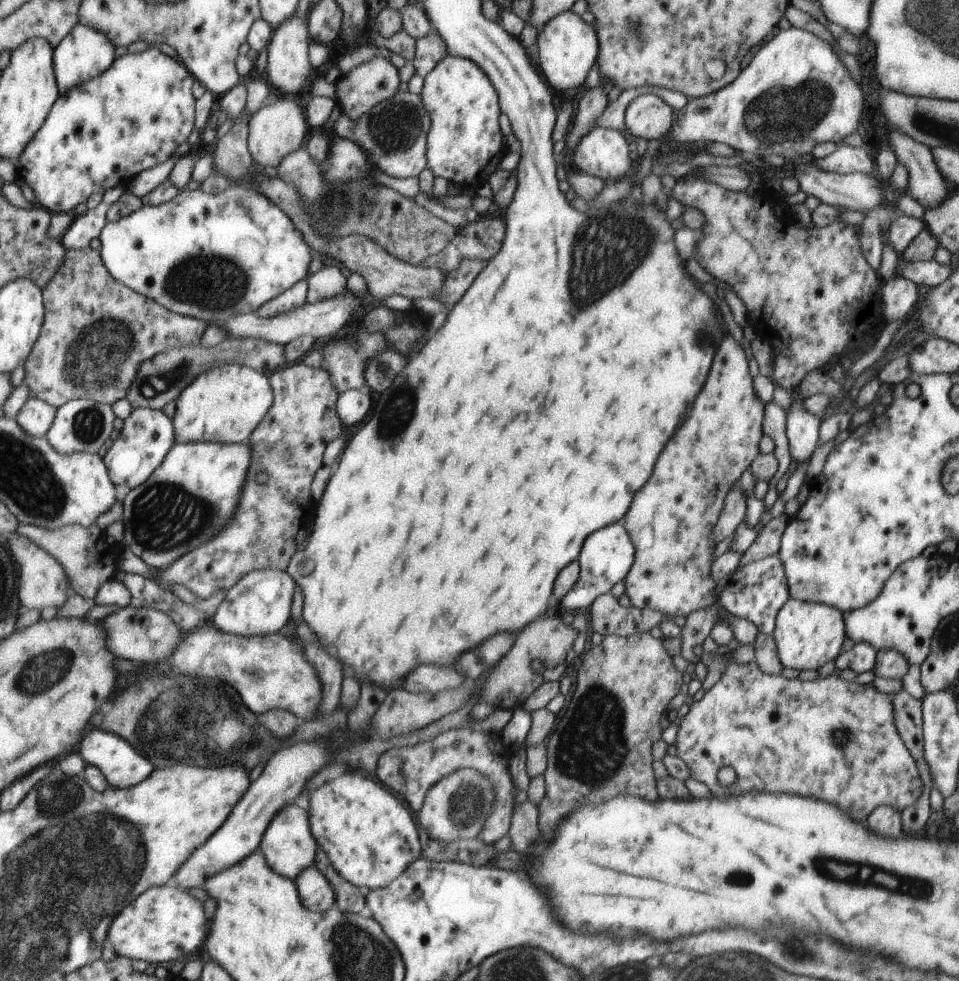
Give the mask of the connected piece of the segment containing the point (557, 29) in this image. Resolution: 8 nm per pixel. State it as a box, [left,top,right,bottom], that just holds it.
[537,9,600,95]

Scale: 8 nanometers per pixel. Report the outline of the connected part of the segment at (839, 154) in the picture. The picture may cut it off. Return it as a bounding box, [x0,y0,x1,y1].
[815,145,874,173]

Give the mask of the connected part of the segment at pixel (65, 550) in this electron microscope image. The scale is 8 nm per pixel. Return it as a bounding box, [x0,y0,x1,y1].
[16,523,120,599]

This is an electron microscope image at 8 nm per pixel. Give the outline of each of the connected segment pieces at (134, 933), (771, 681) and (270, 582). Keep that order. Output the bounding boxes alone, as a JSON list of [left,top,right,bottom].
[[107,887,208,964],[676,652,923,824],[208,568,296,637]]

